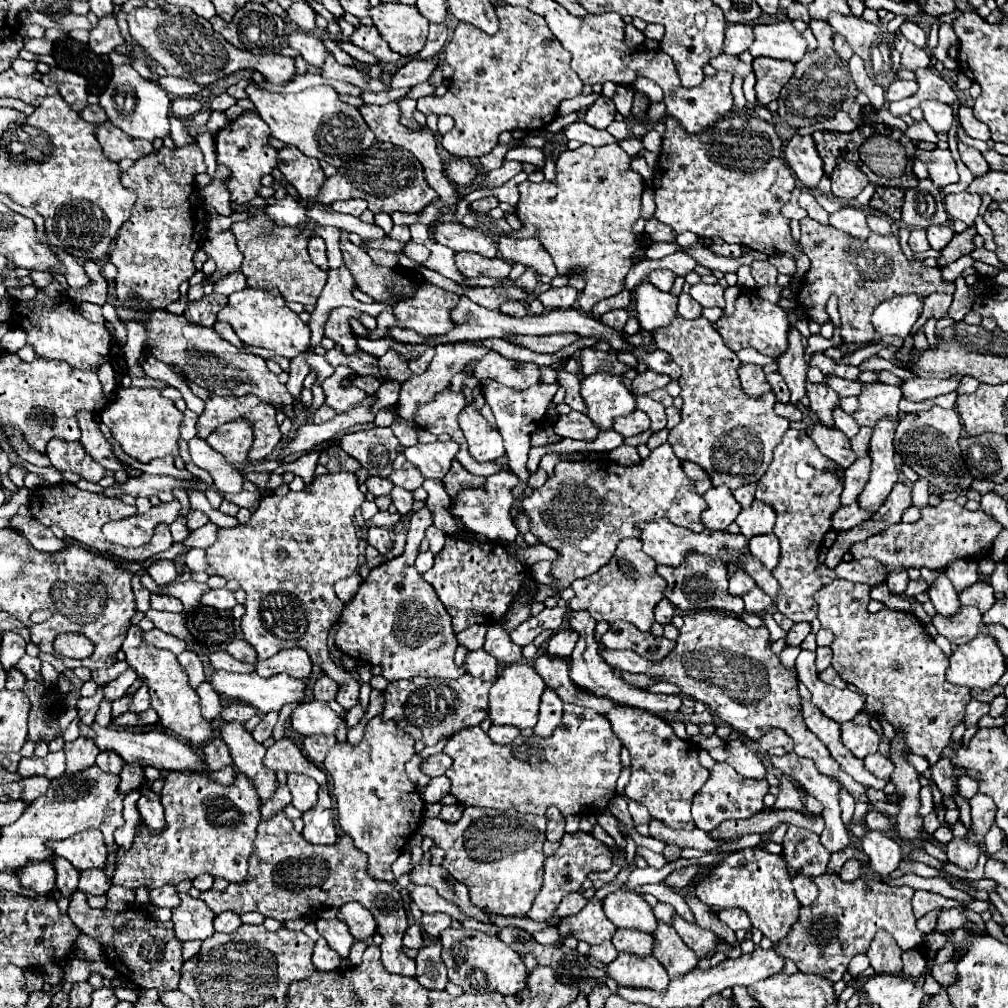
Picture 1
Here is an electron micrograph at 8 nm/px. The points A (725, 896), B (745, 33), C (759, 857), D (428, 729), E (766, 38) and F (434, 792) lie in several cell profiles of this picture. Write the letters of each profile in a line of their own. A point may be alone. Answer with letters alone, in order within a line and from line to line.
A C
B
D
E
F

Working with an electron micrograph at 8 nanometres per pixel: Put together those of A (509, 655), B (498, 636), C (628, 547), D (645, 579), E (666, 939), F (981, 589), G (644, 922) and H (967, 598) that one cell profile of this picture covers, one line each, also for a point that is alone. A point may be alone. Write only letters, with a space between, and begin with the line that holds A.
A B
C D
E
F H
G

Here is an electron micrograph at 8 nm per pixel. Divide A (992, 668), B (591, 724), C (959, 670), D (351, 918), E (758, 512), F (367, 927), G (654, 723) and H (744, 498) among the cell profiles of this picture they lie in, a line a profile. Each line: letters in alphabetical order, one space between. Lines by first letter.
A C
B
D F
E
G
H

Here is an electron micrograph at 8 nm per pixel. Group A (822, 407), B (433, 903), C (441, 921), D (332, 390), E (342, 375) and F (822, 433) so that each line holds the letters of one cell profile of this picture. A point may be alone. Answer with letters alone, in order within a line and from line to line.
A
B
C
D E
F

